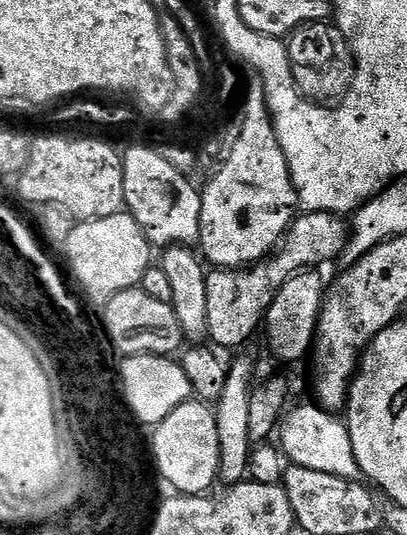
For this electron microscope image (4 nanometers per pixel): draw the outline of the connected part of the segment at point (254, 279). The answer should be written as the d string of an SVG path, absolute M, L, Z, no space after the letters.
M307 212L292 220L291 227L287 229L286 236L276 247L273 254L245 268L220 268L207 273L207 299L206 308L209 309L209 326L207 334L210 343L216 349L239 348L247 338L264 323L269 306L273 298L281 290L283 283L289 278L298 276L304 270L314 269L315 264L323 264L326 260L339 260L347 247L349 239L349 224L342 215L333 212Z

